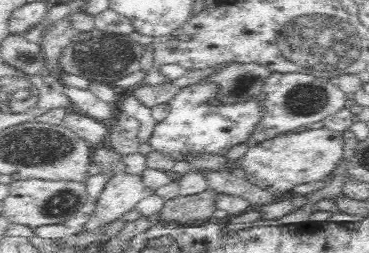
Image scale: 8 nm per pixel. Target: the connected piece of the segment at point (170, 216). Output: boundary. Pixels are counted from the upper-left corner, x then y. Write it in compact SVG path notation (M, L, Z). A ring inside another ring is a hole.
M208 189L196 195L164 201L162 208L158 209L157 222L166 227L169 225L182 227L212 220L212 213L216 210L214 198L218 193Z

